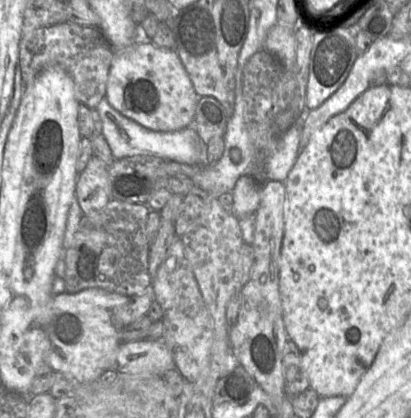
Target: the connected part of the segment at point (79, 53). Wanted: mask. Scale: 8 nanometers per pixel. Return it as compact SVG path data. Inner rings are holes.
M72 22L40 27L34 30L30 36L23 36L20 40L19 48L18 65L22 72L23 90L32 83L44 69L59 67L65 70L73 79L75 97L79 103L93 109L96 108L99 102L105 97L106 84L114 49L98 27L83 26Z

